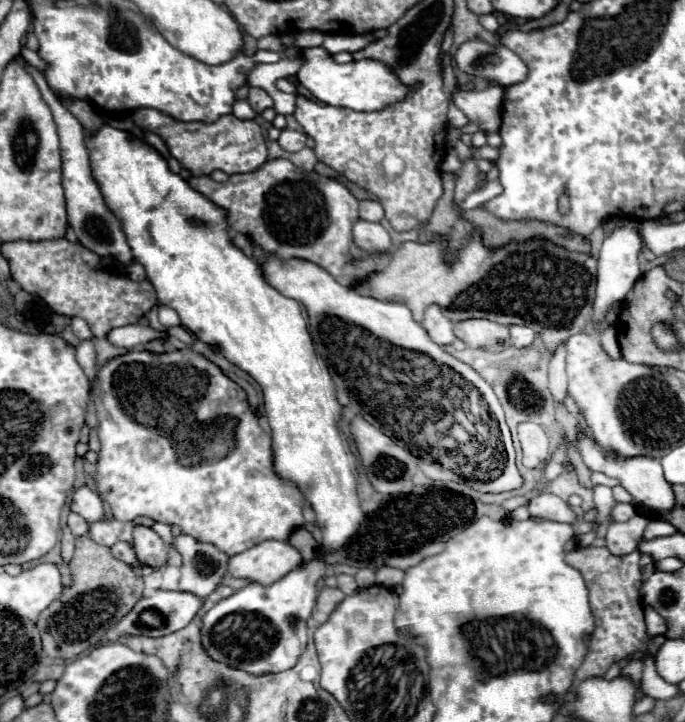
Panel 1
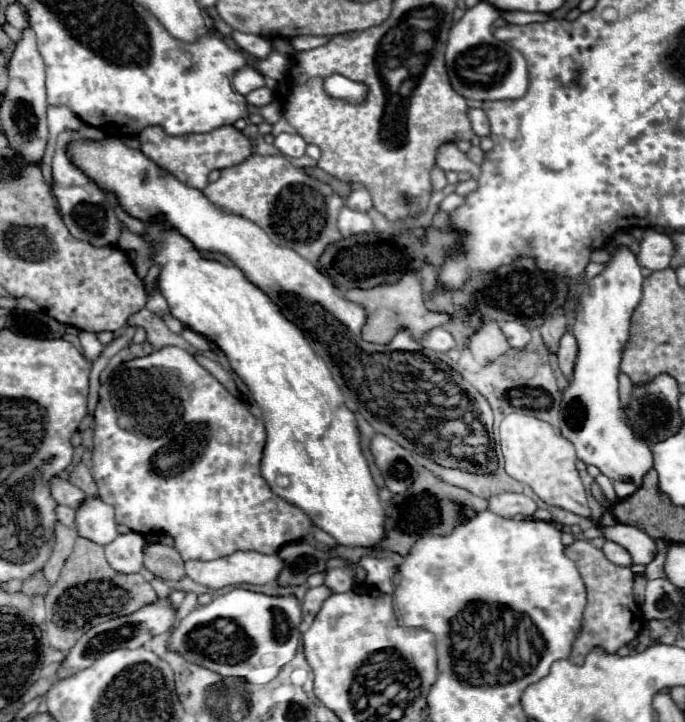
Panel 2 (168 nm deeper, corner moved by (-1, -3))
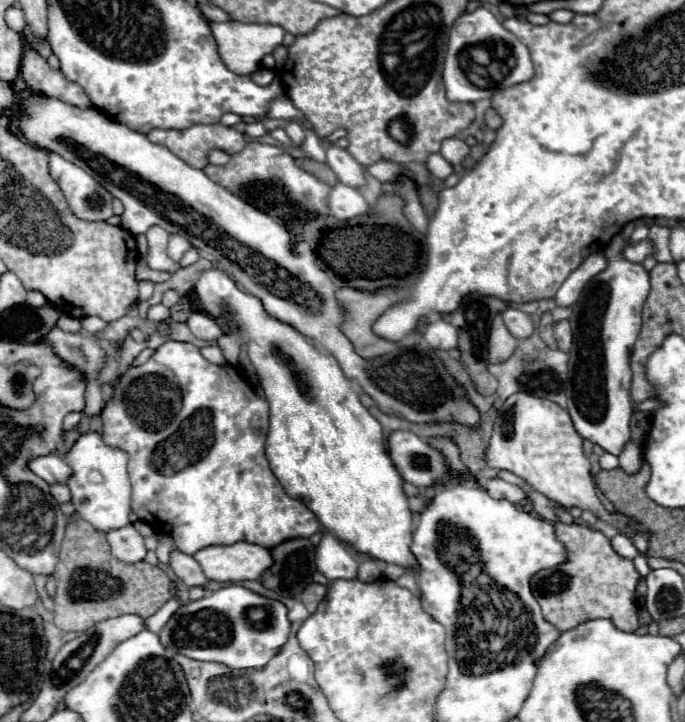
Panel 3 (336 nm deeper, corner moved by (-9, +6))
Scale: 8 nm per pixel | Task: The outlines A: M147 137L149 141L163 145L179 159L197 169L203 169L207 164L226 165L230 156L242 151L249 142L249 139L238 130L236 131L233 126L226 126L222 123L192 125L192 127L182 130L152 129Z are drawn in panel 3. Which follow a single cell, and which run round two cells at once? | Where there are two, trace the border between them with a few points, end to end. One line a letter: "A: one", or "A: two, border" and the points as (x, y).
A: two, border (230, 155), (221, 148), (213, 148), (206, 155), (209, 163)

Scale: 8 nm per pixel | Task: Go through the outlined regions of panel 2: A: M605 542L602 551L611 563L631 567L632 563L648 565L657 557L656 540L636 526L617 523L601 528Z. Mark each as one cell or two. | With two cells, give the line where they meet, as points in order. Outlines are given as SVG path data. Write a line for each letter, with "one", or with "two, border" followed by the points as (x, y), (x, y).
A: two, border (605, 539), (611, 539), (618, 543), (630, 555), (632, 562)

